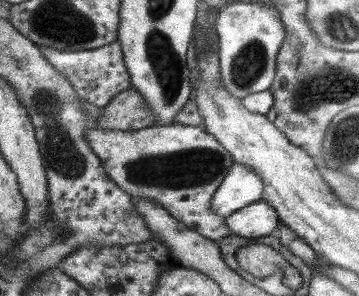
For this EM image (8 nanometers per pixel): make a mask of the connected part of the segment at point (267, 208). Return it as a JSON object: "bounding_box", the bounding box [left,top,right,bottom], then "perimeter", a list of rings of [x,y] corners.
{"bounding_box":[227,199,279,238],"perimeter":[[[262,199],[247,205],[246,208],[239,209],[227,218],[231,234],[245,238],[274,234],[279,227],[279,222],[275,209]]]}

